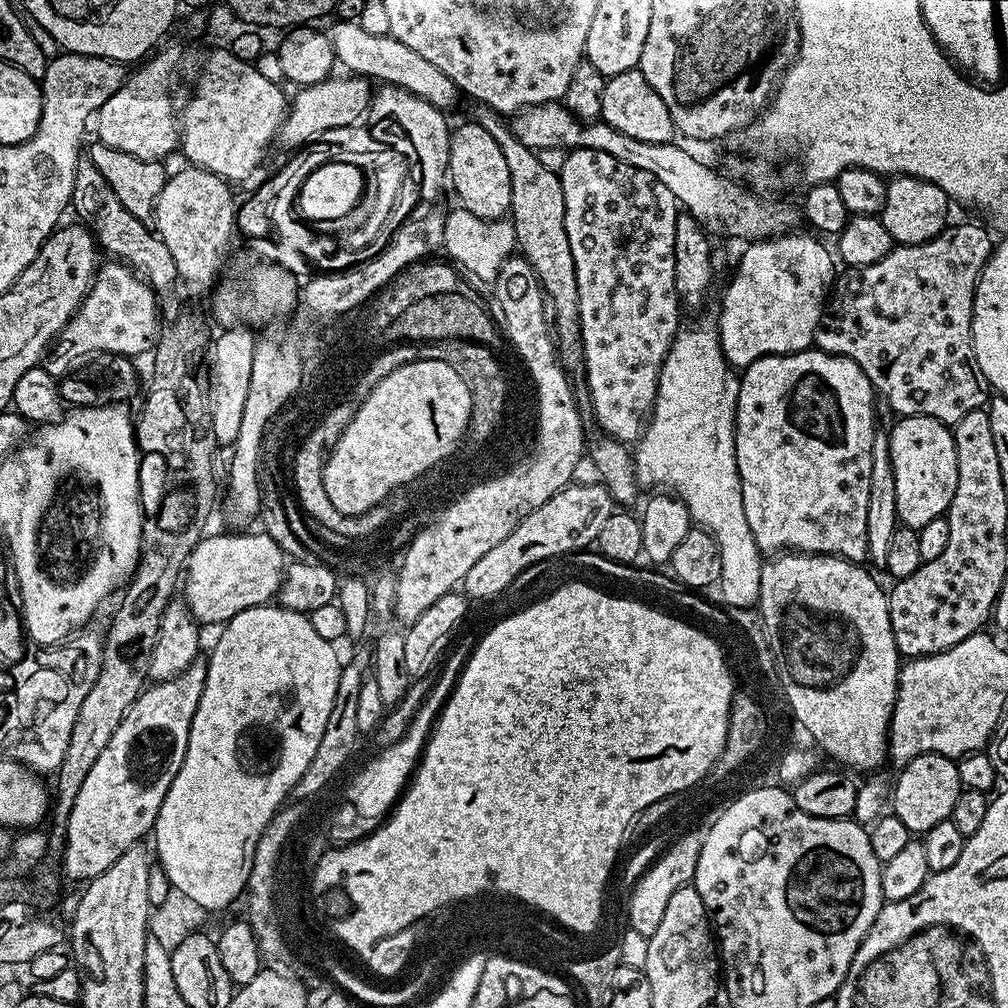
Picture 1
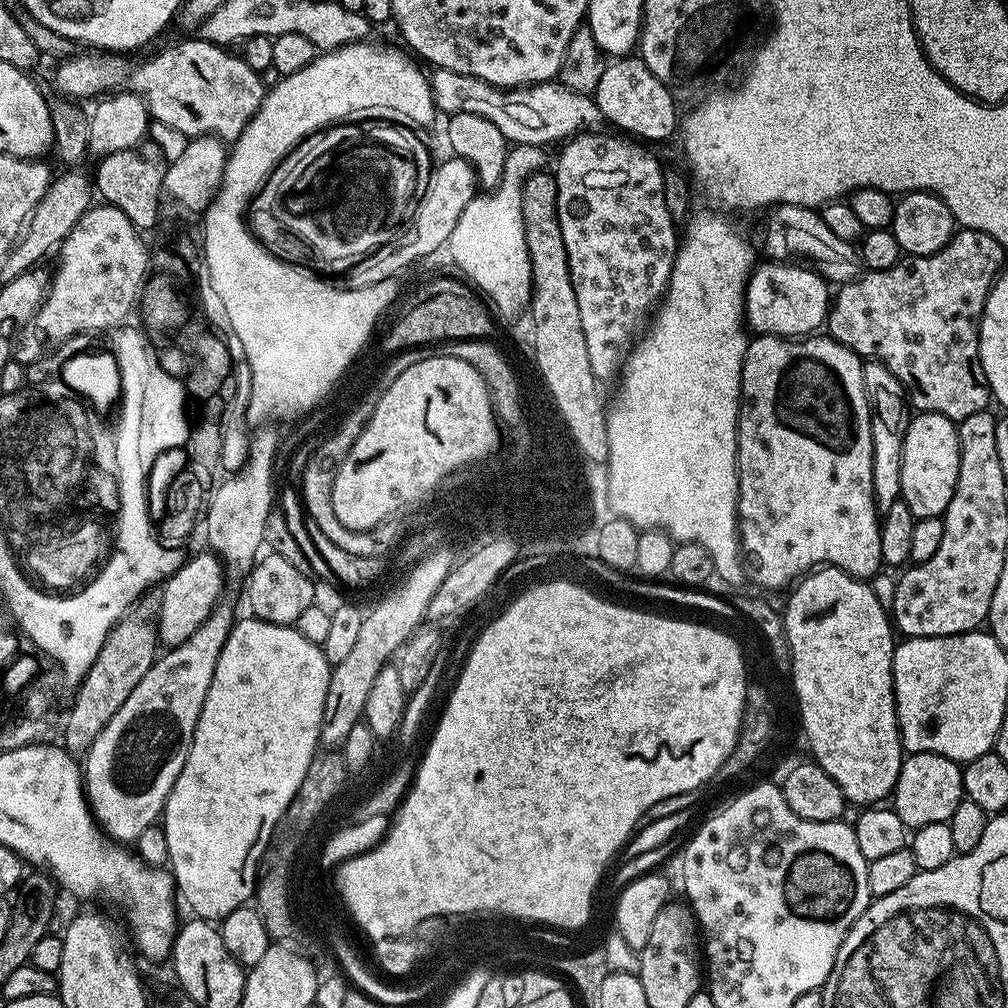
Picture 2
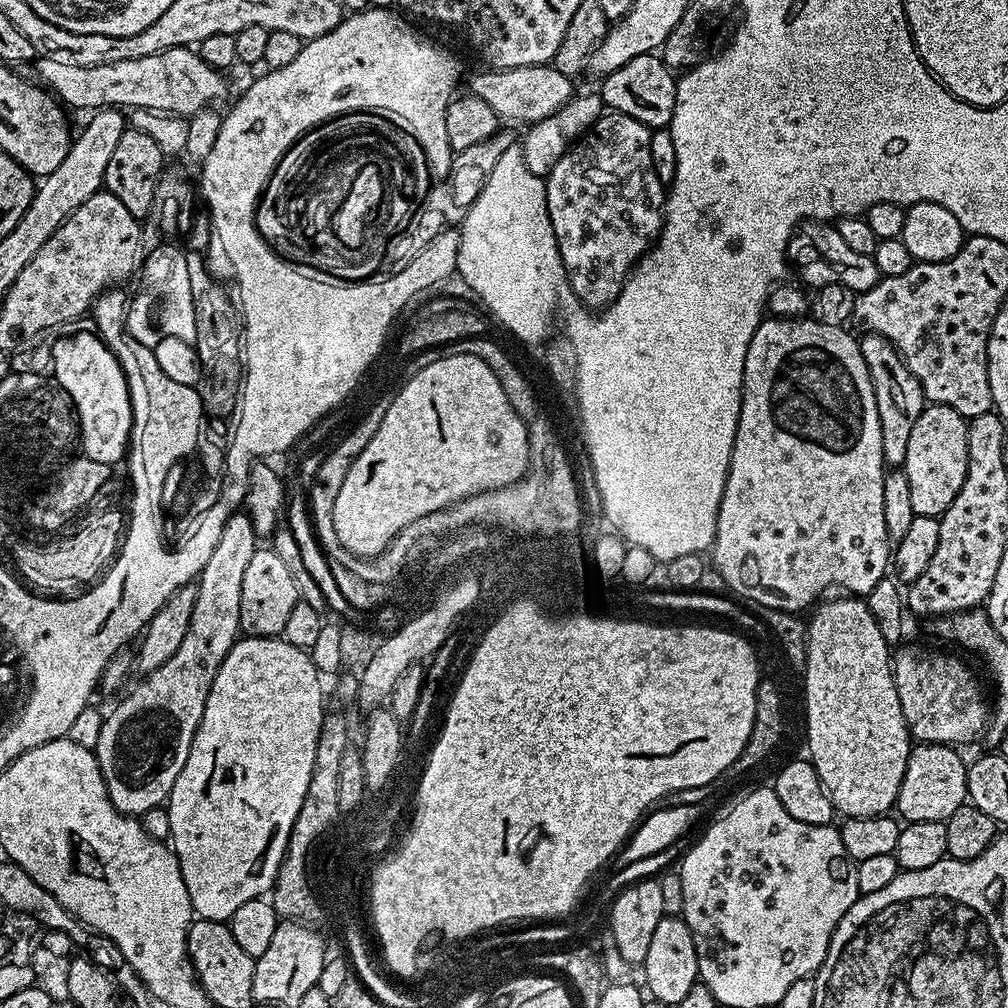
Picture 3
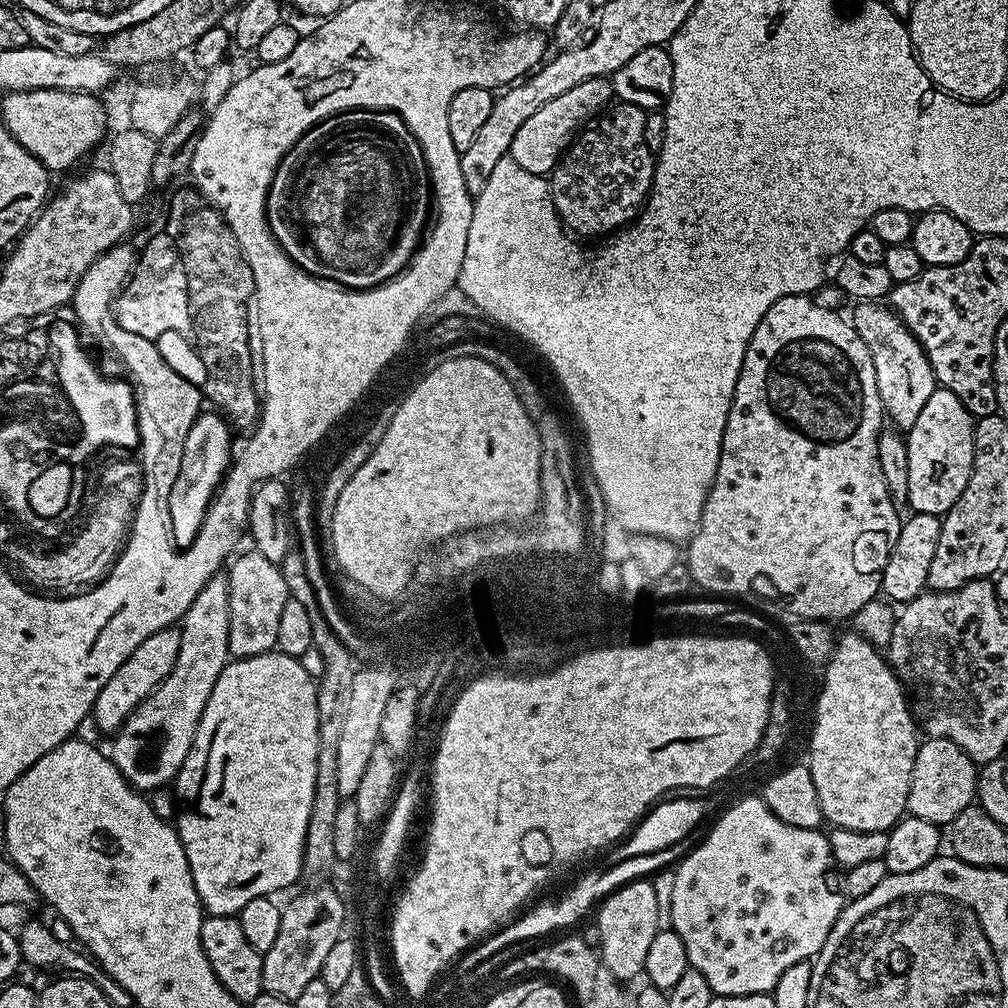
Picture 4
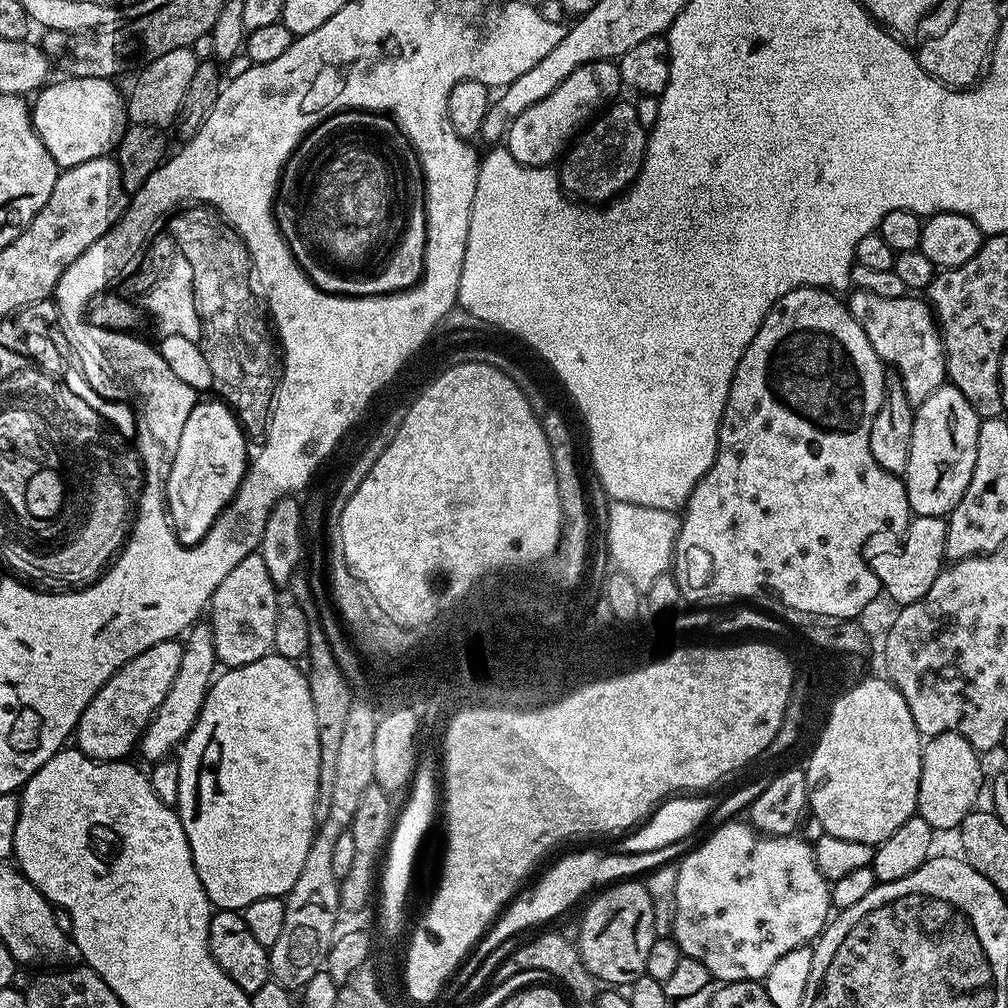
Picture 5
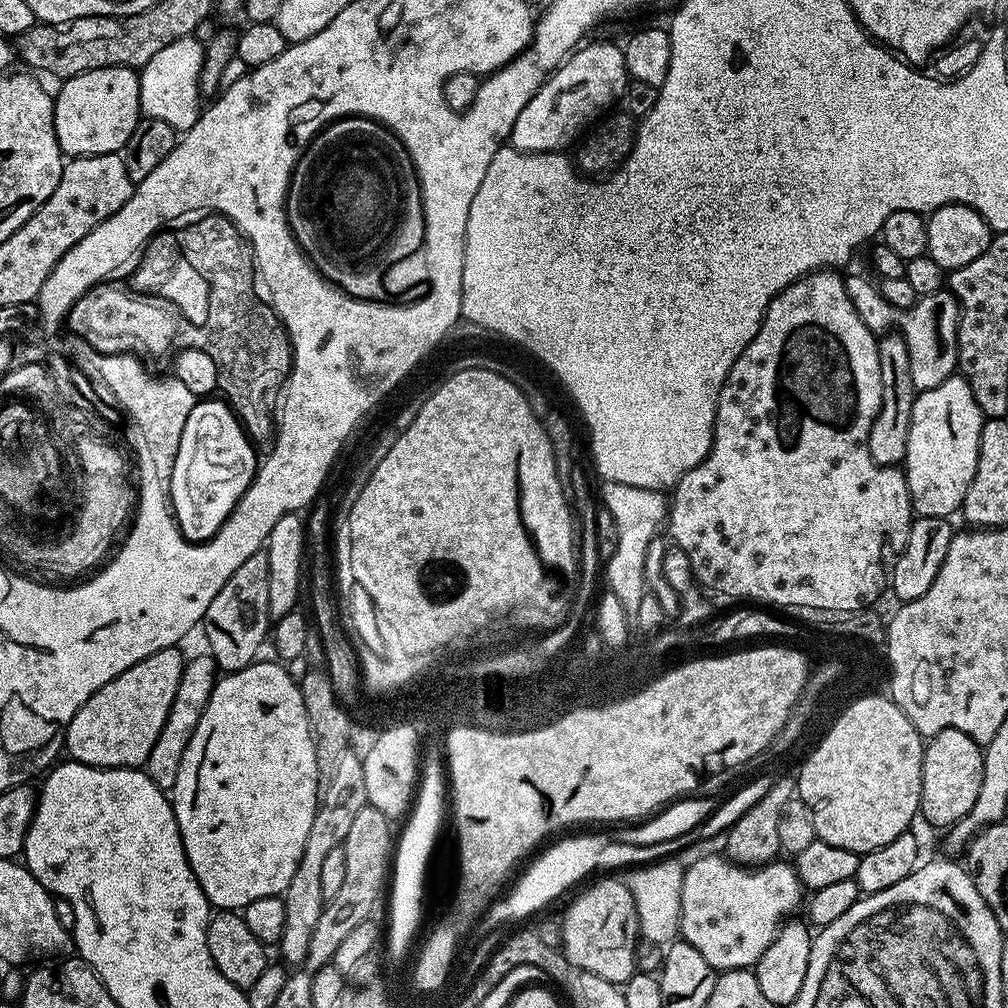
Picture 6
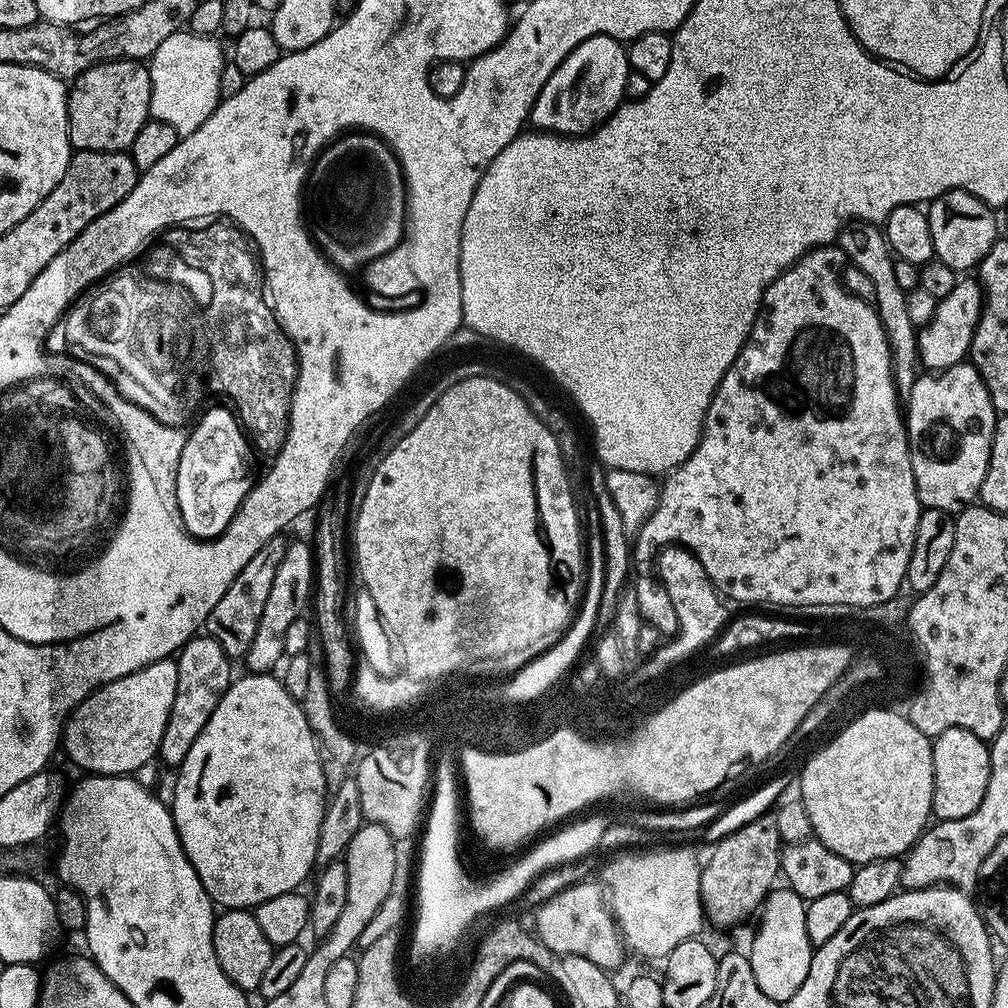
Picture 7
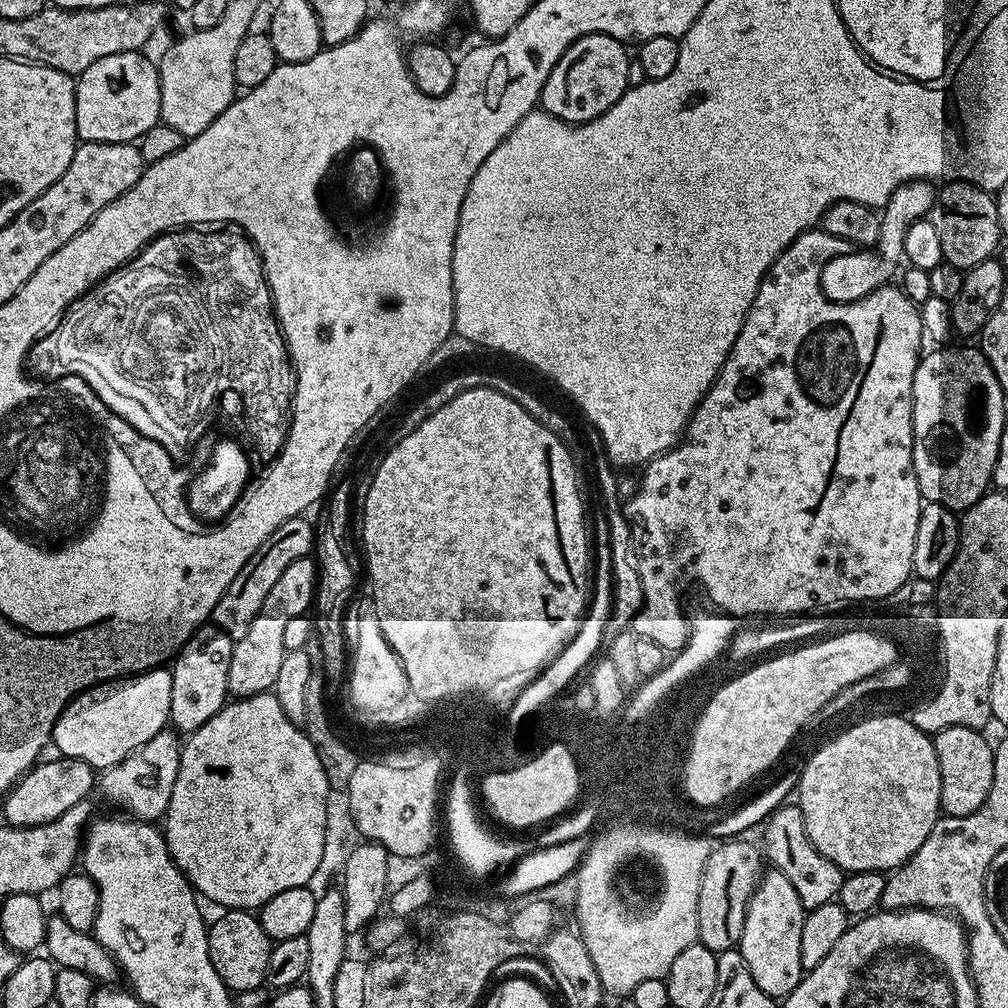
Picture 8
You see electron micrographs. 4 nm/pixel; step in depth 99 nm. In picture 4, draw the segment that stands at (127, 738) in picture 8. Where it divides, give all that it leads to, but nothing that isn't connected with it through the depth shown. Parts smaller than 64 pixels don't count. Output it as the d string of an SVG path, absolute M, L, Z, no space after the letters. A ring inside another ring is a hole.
M179 627L163 628L158 630L158 634L150 634L150 638L146 638L146 642L142 642L142 646L138 646L138 650L134 650L134 654L130 654L130 658L126 658L118 670L114 670L110 682L102 686L98 698L92 703L91 723L96 723L107 734L115 734L128 715L165 680L170 670L174 670L174 662L178 662L179 645Z

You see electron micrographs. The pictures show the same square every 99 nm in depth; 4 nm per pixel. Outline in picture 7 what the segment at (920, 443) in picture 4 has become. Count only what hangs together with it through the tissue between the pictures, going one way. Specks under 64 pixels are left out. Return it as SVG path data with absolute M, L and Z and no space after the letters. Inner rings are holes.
M971 362L939 369L935 374L917 375L912 391L906 396L906 427L921 509L933 508L956 514L979 497L990 462L990 446L997 415L996 408L990 402L990 394Z

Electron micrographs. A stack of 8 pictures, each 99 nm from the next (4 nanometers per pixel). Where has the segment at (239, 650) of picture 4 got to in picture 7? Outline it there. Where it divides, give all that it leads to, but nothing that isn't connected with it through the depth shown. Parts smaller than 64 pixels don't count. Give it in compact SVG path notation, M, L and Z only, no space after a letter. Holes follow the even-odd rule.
M283 535L273 536L242 566L242 570L234 578L234 582L218 598L218 606L214 606L206 621L207 635L213 636L222 646L229 658L243 657L247 653L250 642L254 642L254 634L262 618L262 606L266 606L266 594L270 594L270 582L274 582L274 574L278 570L281 558L284 557L286 540Z

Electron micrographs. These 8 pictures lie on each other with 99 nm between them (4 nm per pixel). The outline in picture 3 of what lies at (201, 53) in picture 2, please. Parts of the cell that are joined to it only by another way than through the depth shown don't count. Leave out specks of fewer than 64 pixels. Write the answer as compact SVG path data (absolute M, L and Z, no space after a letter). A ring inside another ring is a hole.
M191 47L162 50L157 56L130 58L130 62L110 62L106 66L70 66L41 56L34 67L39 83L69 109L149 108L152 112L191 118L203 108L215 105L215 100L228 92L225 73L211 68Z

